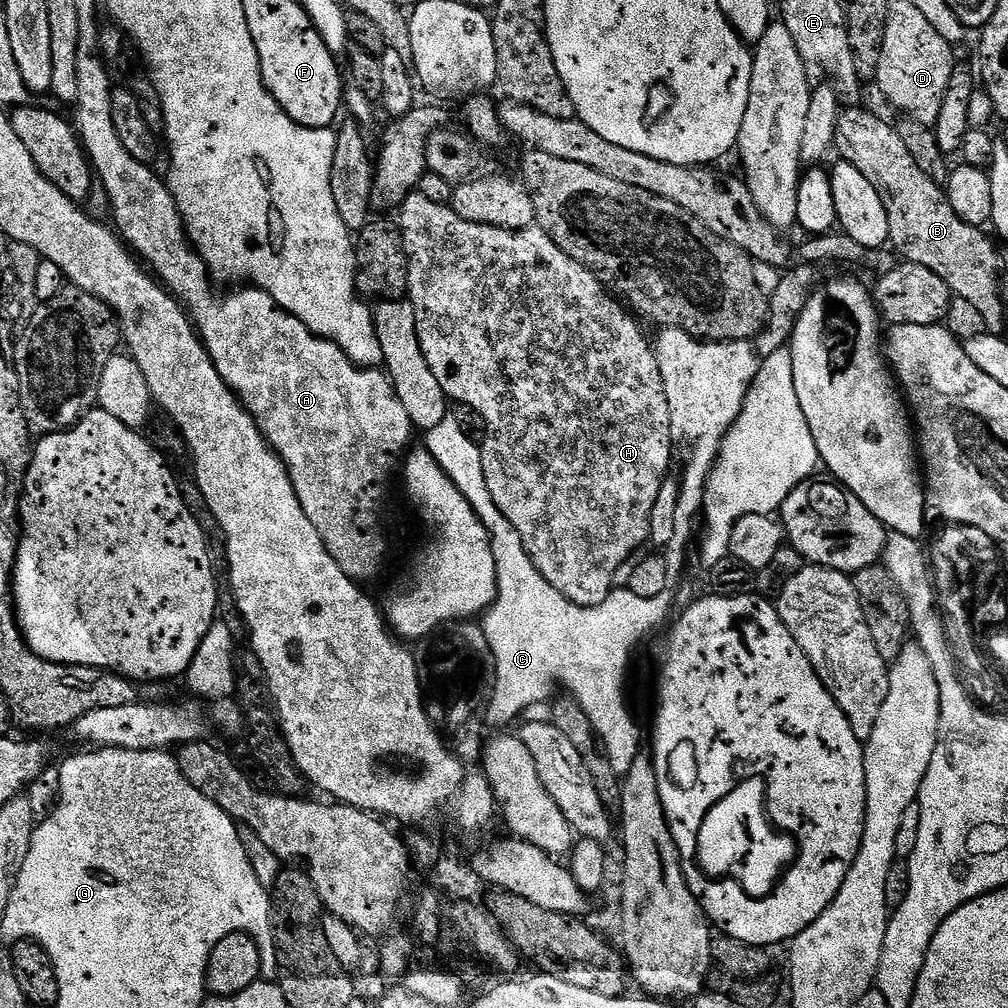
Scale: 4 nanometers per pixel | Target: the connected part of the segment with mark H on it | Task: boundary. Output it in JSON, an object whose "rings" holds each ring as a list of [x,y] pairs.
{"rings":[[[419,190],[407,196],[404,203],[399,205],[398,212],[398,231],[404,237],[404,252],[408,256],[406,296],[414,306],[422,354],[426,354],[426,362],[430,370],[434,370],[434,378],[438,378],[438,386],[442,386],[449,401],[456,403],[457,400],[473,408],[488,427],[480,453],[486,486],[494,506],[498,506],[510,526],[514,526],[518,538],[522,538],[526,554],[542,578],[546,578],[546,582],[550,582],[558,594],[583,608],[597,608],[613,592],[620,567],[624,563],[627,565],[643,544],[645,546],[649,543],[651,511],[654,510],[659,491],[670,476],[668,467],[672,464],[674,447],[670,406],[667,405],[666,387],[663,386],[662,374],[659,372],[655,347],[644,337],[640,329],[641,321],[600,283],[593,272],[574,262],[574,258],[562,251],[540,227],[511,232],[489,224],[471,224],[466,222],[466,218],[458,218],[449,205],[435,204],[422,198]]]}

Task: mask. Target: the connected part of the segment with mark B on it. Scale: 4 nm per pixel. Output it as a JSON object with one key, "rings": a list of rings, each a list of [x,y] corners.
{"rings":[[[852,108],[848,112],[847,109],[840,113],[834,148],[837,153],[840,151],[839,159],[843,163],[853,164],[870,181],[874,190],[878,190],[890,222],[888,239],[891,247],[896,247],[907,263],[921,264],[926,266],[926,270],[934,270],[934,274],[946,282],[953,297],[966,298],[966,302],[972,303],[981,312],[982,318],[986,318],[989,333],[999,333],[1000,319],[1004,316],[1004,300],[1000,297],[1000,280],[996,277],[1000,272],[1000,256],[992,245],[993,237],[988,237],[977,225],[962,222],[954,214],[945,189],[925,172],[918,170],[918,162],[910,158],[910,150],[906,150],[906,142],[902,142],[899,131],[872,112],[863,112],[860,108]]]}

